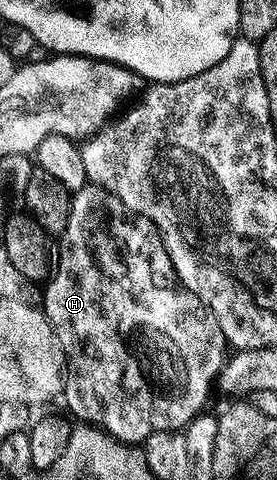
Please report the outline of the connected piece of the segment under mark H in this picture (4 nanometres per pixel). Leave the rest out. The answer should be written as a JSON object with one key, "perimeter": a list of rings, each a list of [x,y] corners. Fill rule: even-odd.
{"perimeter":[[[88,184],[71,194],[67,227],[63,234],[58,235],[57,242],[59,242],[59,254],[57,250],[53,258],[53,269],[45,282],[47,287],[43,290],[41,309],[49,320],[51,330],[55,334],[55,345],[61,355],[62,401],[67,401],[68,408],[80,418],[78,420],[80,423],[102,428],[115,441],[122,444],[141,444],[153,432],[182,431],[206,407],[203,405],[211,394],[211,386],[213,390],[216,385],[219,370],[223,367],[225,355],[229,350],[227,337],[221,332],[221,324],[217,324],[217,316],[213,316],[211,309],[197,296],[193,296],[193,292],[183,287],[179,277],[175,275],[163,237],[153,224],[153,220],[133,212],[120,198],[113,196],[105,188]]]}

